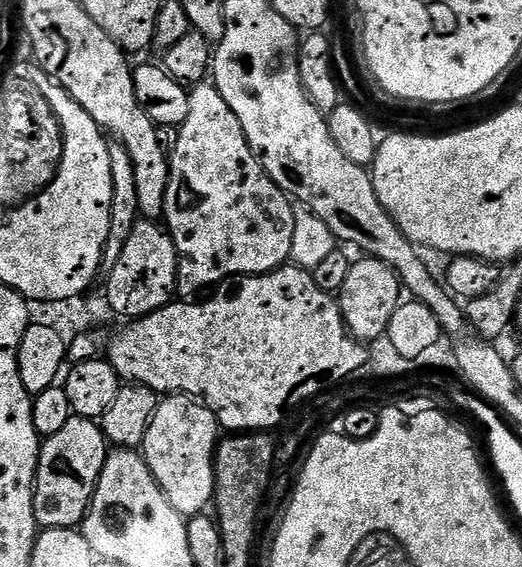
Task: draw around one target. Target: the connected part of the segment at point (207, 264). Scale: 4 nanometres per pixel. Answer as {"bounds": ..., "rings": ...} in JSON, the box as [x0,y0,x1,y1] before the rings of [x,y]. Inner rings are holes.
{"bounds":[162,83,294,294],"rings":[[[212,83],[191,86],[188,102],[190,111],[178,126],[177,133],[180,134],[176,137],[176,146],[170,149],[168,186],[162,218],[176,245],[176,288],[181,294],[191,289],[200,289],[203,285],[215,286],[225,279],[235,279],[241,275],[270,273],[291,258],[294,247],[293,202],[260,166],[259,157],[244,138],[238,115],[230,111],[230,103],[222,99]]]}

